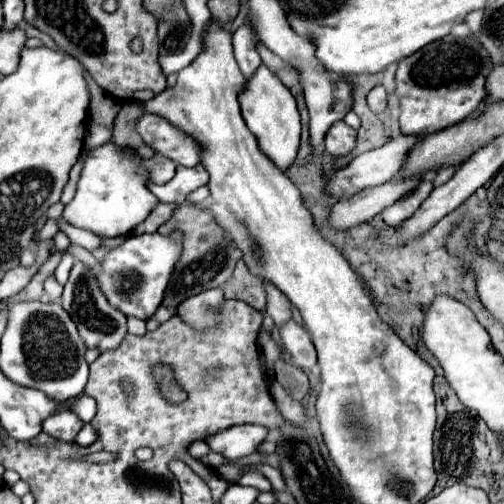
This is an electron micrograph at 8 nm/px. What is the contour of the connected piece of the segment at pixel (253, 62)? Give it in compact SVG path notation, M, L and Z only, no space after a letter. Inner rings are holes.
M249 23L241 25L235 33L233 33L233 49L235 49L235 59L239 63L241 73L245 75L245 79L251 79L253 73L257 71L257 67L261 65L261 57L255 49L255 33L251 29Z

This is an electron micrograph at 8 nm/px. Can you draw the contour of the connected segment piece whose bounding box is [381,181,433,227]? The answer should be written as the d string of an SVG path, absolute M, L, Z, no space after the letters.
M423 181L423 185L419 185L419 189L415 189L415 193L409 193L407 197L399 199L395 205L383 209L383 221L391 227L401 225L405 219L409 219L419 207L421 203L429 197L429 193L433 191L433 185L429 181Z

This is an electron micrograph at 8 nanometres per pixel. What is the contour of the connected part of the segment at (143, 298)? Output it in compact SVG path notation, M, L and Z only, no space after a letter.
M161 233L149 235L131 235L119 247L111 249L101 261L101 271L95 275L101 293L107 297L113 309L125 313L127 317L149 319L167 289L171 269L179 259L179 233L163 237Z

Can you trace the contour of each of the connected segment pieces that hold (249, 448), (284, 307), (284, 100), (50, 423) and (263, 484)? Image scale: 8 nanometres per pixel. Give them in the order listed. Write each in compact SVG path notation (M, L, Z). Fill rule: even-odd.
M233 425L229 429L223 429L211 437L205 439L211 451L233 451L233 453L221 453L227 459L239 459L245 455L255 453L257 445L265 441L267 427L261 425Z
M265 283L265 291L267 291L267 313L275 319L275 325L279 327L283 321L291 319L291 307L287 297L275 289L271 283Z
M265 65L259 67L259 73L251 81L245 83L245 91L239 95L243 119L251 133L255 135L259 147L267 157L275 163L277 169L287 173L287 169L293 165L297 151L299 151L299 139L301 139L301 119L295 105L295 97L291 91L271 73Z
M63 411L57 415L51 415L43 423L43 431L55 439L63 441L75 441L75 433L83 427L83 421L73 411Z
M251 471L251 473L243 473L237 481L239 485L249 485L249 487L255 487L259 491L271 491L271 483L257 471Z

